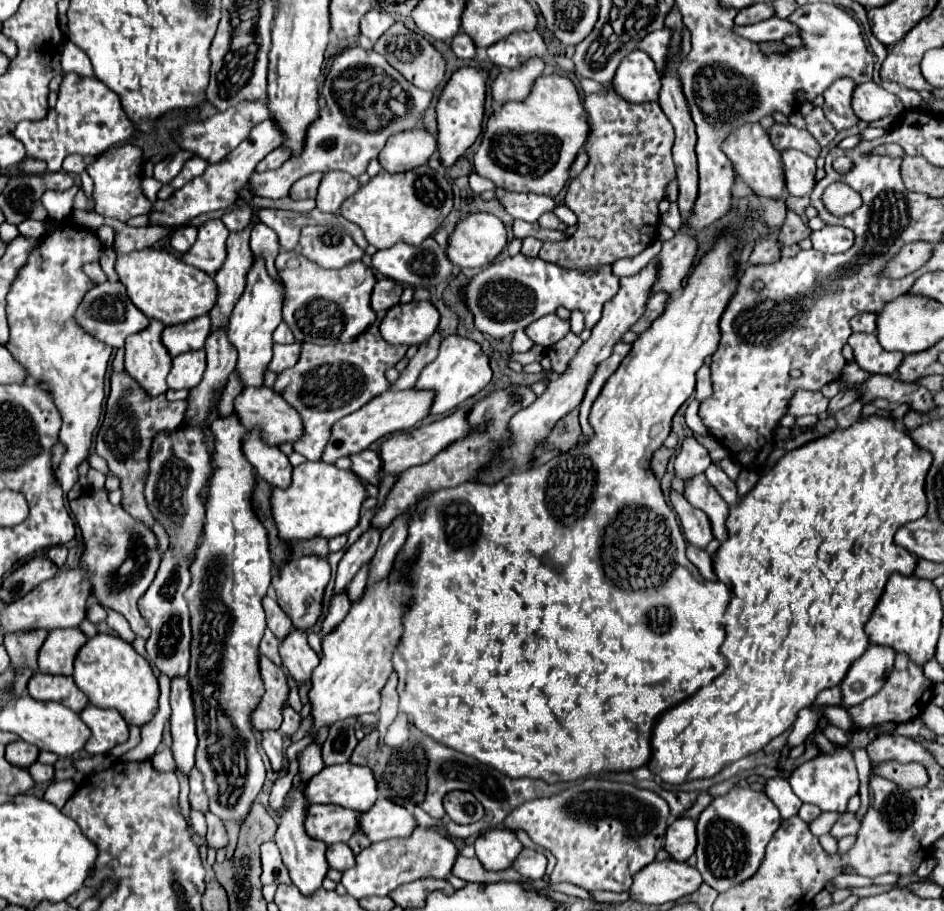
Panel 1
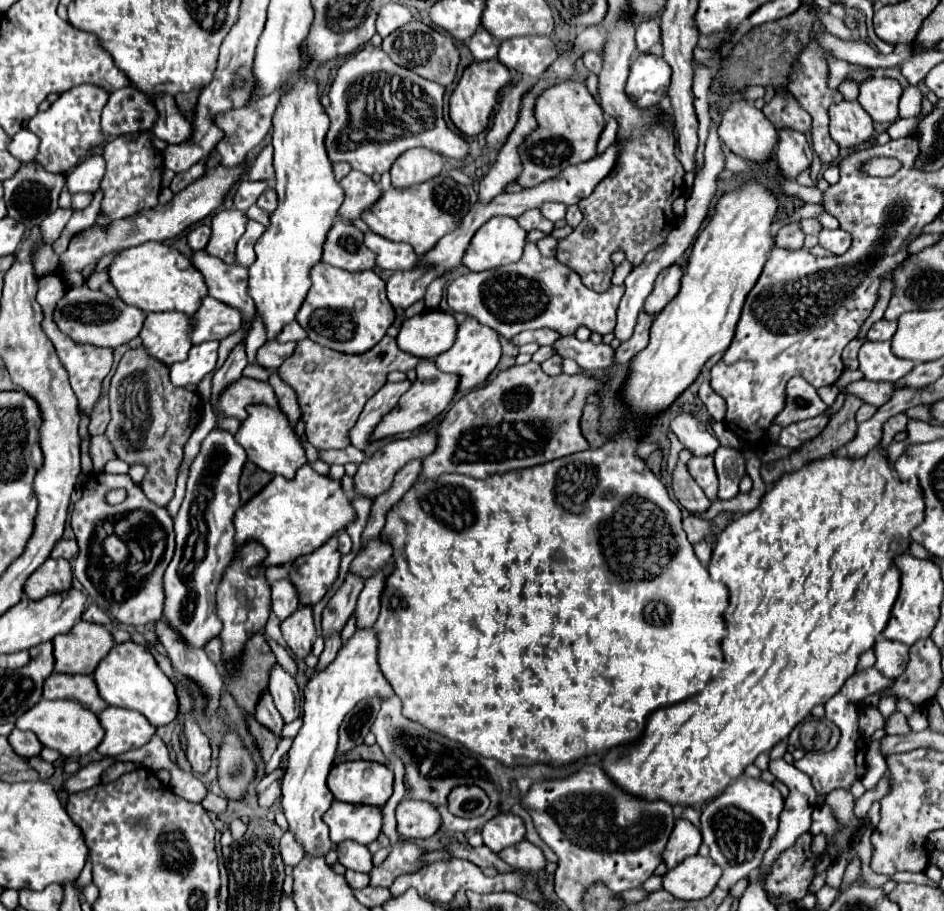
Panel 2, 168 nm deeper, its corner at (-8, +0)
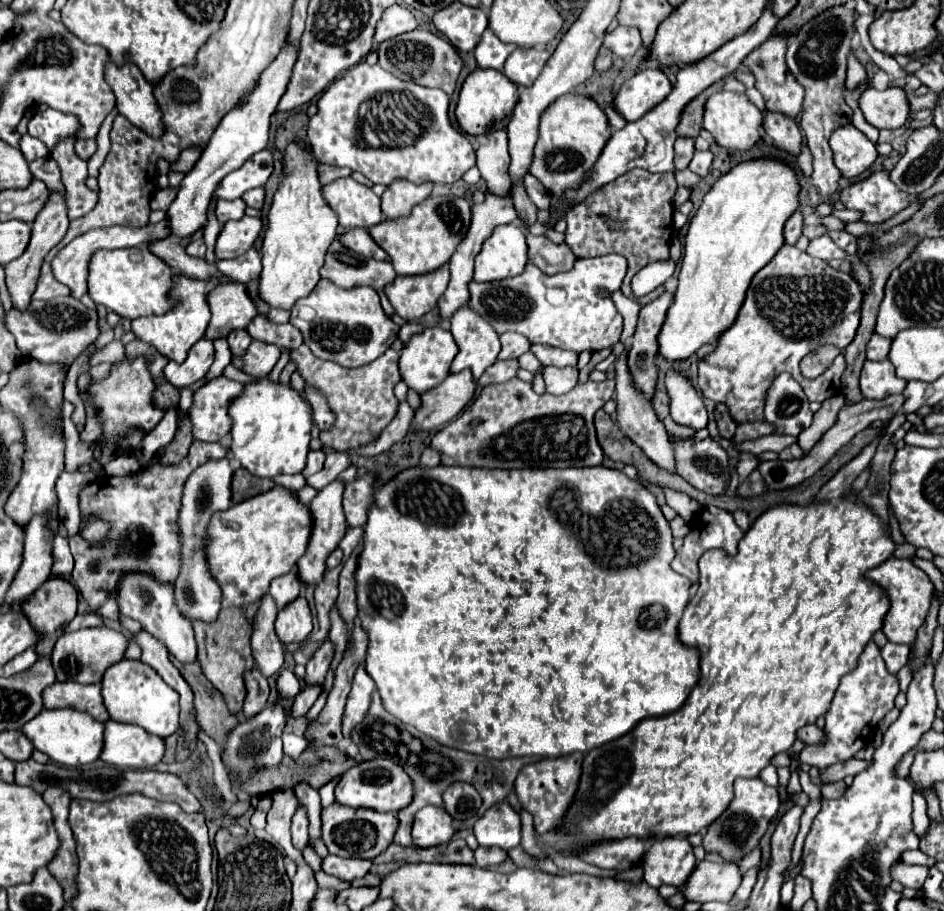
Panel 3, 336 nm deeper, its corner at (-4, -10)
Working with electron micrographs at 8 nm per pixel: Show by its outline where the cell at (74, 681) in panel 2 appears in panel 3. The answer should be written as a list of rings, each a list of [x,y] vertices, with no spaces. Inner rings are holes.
[[[54,682],[44,690],[44,708],[76,708],[88,712],[98,722],[106,722],[110,716],[102,704],[100,684],[78,684],[78,682]]]

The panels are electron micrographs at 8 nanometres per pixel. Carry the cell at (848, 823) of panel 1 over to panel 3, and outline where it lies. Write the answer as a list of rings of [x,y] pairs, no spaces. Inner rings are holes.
[[[832,782],[832,784],[824,784],[820,790],[822,790],[824,798],[840,798],[846,790],[846,784],[844,782]]]

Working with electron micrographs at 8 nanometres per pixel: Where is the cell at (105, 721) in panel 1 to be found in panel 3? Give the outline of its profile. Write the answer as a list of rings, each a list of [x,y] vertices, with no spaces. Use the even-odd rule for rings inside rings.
[[[104,722],[104,750],[100,760],[118,768],[152,768],[162,760],[164,742],[134,724]]]

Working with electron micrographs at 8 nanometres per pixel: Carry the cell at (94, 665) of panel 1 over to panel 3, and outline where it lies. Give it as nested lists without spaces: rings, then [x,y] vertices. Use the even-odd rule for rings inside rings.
[[[122,658],[120,662],[112,664],[102,676],[102,698],[110,718],[116,722],[142,726],[146,732],[160,738],[168,738],[178,730],[178,692],[164,684],[156,670],[152,670],[142,660]]]

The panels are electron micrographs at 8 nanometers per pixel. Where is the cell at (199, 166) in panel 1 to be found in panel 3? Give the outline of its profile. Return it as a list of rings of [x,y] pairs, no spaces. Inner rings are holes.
[[[166,188],[166,190],[158,190],[158,192],[154,194],[152,202],[150,202],[152,210],[164,210],[164,212],[166,212],[166,210],[168,210],[168,206],[174,202],[176,194],[178,194],[178,188]]]

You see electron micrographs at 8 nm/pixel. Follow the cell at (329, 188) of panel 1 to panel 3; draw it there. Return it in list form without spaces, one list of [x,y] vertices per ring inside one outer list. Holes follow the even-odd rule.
[[[350,176],[324,186],[324,198],[336,210],[340,226],[346,230],[370,228],[382,220],[380,198]]]

